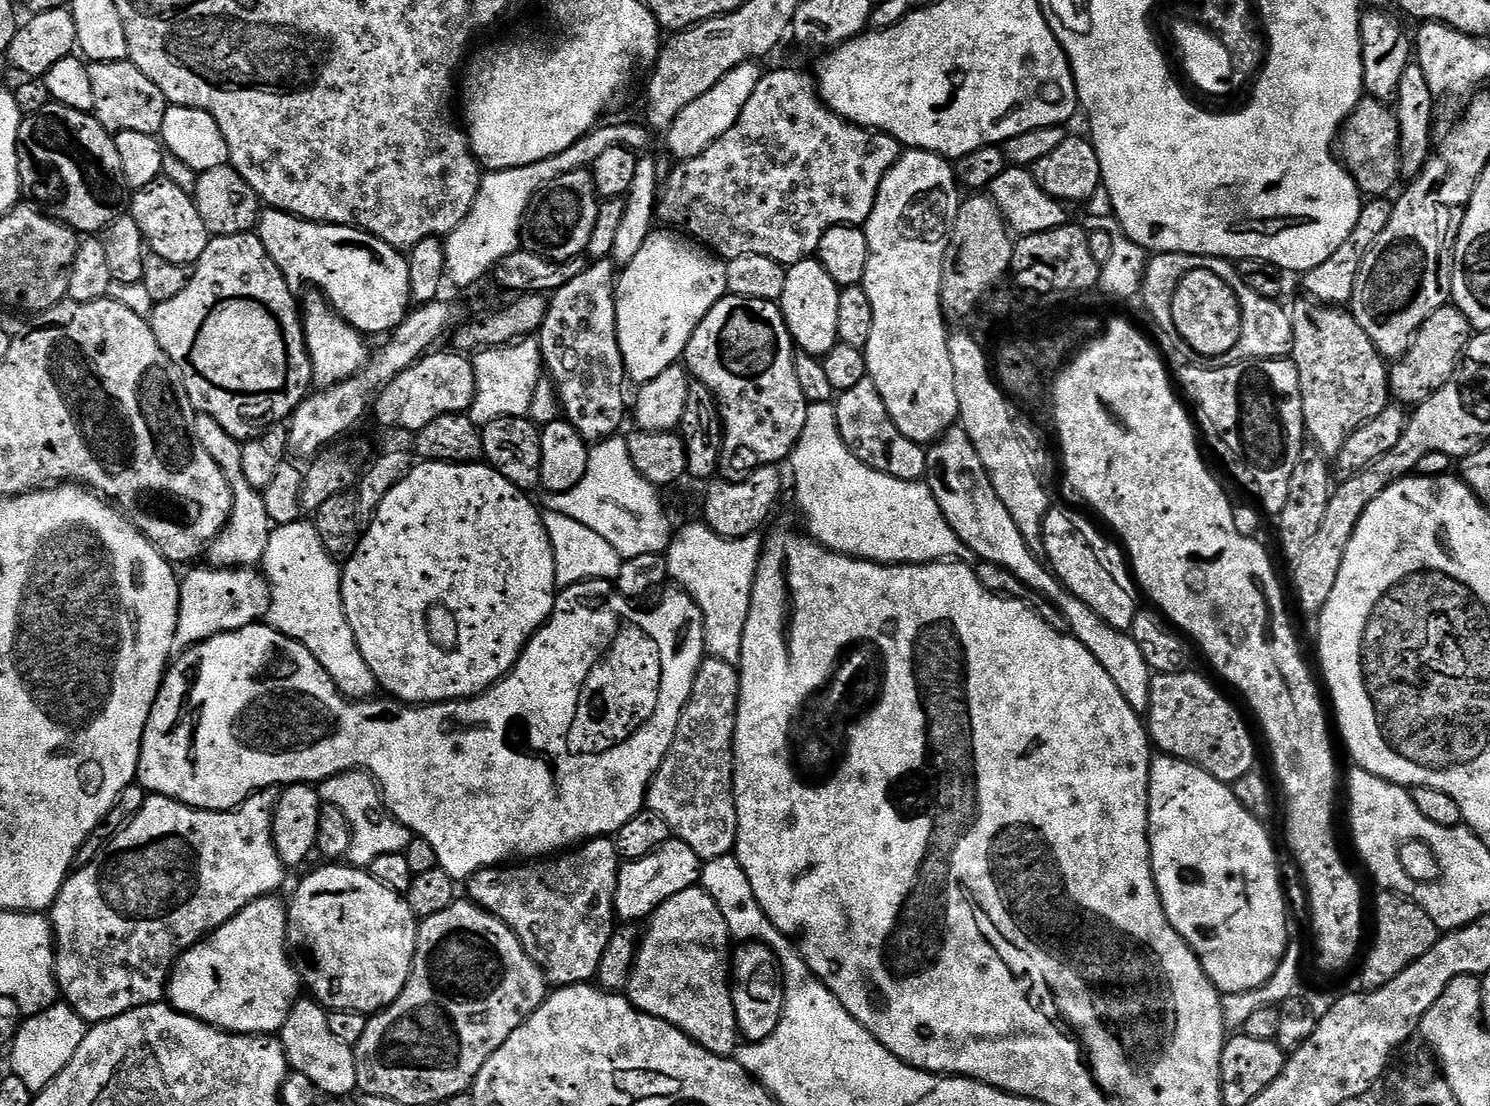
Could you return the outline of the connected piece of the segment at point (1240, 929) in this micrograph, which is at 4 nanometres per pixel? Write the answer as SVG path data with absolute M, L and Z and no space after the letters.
M1156 754L1152 757L1150 766L1150 786L1148 787L1148 837L1152 851L1152 876L1156 880L1156 889L1164 907L1166 918L1174 930L1187 944L1192 947L1194 954L1202 962L1202 970L1212 979L1212 984L1221 994L1230 992L1249 992L1262 985L1273 976L1278 966L1284 961L1285 952L1289 951L1288 944L1288 904L1284 901L1284 888L1280 885L1280 864L1276 861L1276 848L1263 828L1261 817L1250 814L1242 802L1232 793L1231 787L1218 778L1206 774L1198 766L1188 764L1184 760L1175 760L1173 756Z

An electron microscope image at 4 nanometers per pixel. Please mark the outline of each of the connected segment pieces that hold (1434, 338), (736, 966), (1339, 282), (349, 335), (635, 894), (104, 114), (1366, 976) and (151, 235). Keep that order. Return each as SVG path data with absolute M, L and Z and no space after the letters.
M1450 302L1442 306L1442 310L1434 310L1434 314L1430 314L1428 321L1416 331L1416 337L1412 340L1408 353L1391 365L1388 373L1391 395L1404 406L1426 402L1426 398L1430 398L1435 392L1442 390L1442 386L1446 386L1473 335L1471 322L1455 304Z
M744 942L730 956L732 1001L736 1015L736 1027L745 1041L755 1042L770 1038L784 1013L784 978L776 955L764 944Z
M1368 198L1361 203L1358 226L1354 226L1350 238L1346 238L1346 242L1342 242L1342 246L1338 246L1338 250L1334 250L1334 254L1330 254L1330 258L1322 262L1322 266L1314 266L1309 272L1303 273L1304 288L1308 291L1305 293L1311 299L1333 306L1351 305L1354 282L1358 282L1358 270L1362 270L1362 262L1370 246L1378 242L1382 230L1386 230L1386 225L1390 223L1392 205L1393 201L1388 198Z
M312 290L309 293L302 300L302 323L308 357L312 363L312 383L317 389L329 388L364 369L370 359L370 348L368 350L367 344L369 341L355 328L351 328L337 312L332 311L323 292Z
M675 838L666 841L654 854L646 854L646 858L629 860L621 863L614 906L616 919L620 922L647 921L652 913L666 898L674 898L674 894L682 894L682 890L690 890L700 883L702 862L686 842Z
M115 60L114 62L92 62L88 64L90 87L94 94L92 115L107 132L113 134L135 130L138 134L156 136L162 130L162 122L170 107L167 98L134 66L131 60Z
M1387 890L1379 894L1381 896L1376 900L1376 933L1372 936L1372 949L1360 972L1359 987L1364 990L1381 988L1386 986L1386 982L1398 978L1398 974L1402 974L1410 962L1418 962L1418 958L1422 958L1422 954L1426 954L1426 950L1430 950L1430 946L1434 946L1442 935L1422 906Z
M161 178L150 182L150 186L135 189L130 196L130 214L134 222L138 222L138 230L142 230L147 251L158 254L158 258L166 258L166 262L185 266L194 266L198 258L202 258L210 239L208 231L202 222L202 217L198 215L198 206L192 200L190 193L174 186L174 182Z

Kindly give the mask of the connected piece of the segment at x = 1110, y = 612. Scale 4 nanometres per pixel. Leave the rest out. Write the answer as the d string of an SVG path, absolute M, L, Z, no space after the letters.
M1052 506L1049 507L1044 519L1043 555L1046 557L1048 567L1056 573L1057 580L1082 602L1086 602L1086 606L1090 606L1090 610L1094 610L1098 618L1102 618L1111 628L1116 628L1120 632L1128 632L1131 629L1138 611L1138 605L1136 605L1138 585L1130 571L1126 553L1119 543L1111 544L1082 513L1075 512L1072 508Z

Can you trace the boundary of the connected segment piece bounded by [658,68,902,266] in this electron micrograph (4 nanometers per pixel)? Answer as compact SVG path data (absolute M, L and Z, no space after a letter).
M780 68L777 72L765 71L760 77L758 86L754 86L754 94L750 94L750 102L746 102L746 106L742 110L742 114L738 114L738 122L734 122L734 126L730 126L730 130L726 130L726 134L722 134L722 138L718 138L714 143L712 143L709 148L702 150L702 154L698 154L694 158L689 160L681 160L679 163L673 167L672 173L670 174L668 180L663 181L662 191L658 196L658 216L662 221L665 220L665 225L671 226L673 229L679 230L681 233L687 234L691 239L699 242L703 247L711 250L715 255L723 258L725 261L733 260L734 258L746 258L747 256L761 256L762 258L774 258L774 262L785 266L791 266L797 264L800 260L807 260L809 258L815 257L820 250L820 243L822 238L826 234L826 230L831 228L837 228L840 224L850 224L853 226L863 225L865 220L870 218L870 214L874 210L874 202L878 198L878 190L882 186L882 178L886 178L888 171L893 168L893 166L900 161L902 155L902 145L898 143L892 136L888 136L885 132L877 132L870 128L860 128L857 124L852 124L848 120L844 120L841 116L835 116L828 105L820 99L818 95L818 84L815 79L812 80L804 72L795 72L792 68Z

